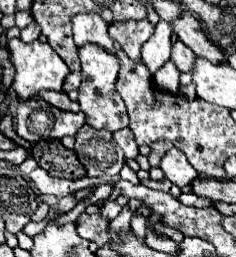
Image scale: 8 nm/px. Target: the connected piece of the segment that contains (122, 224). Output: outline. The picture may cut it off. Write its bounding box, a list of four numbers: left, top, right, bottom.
[109,206,135,238]

